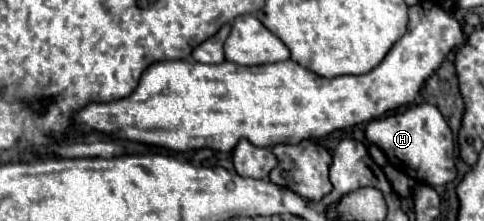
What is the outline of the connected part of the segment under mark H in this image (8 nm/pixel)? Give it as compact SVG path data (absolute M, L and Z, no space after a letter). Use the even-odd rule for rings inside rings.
M419 104L405 110L403 114L391 114L367 124L365 136L369 142L377 144L389 162L413 180L429 186L441 186L455 178L457 170L453 164L453 134L445 118L433 104Z

